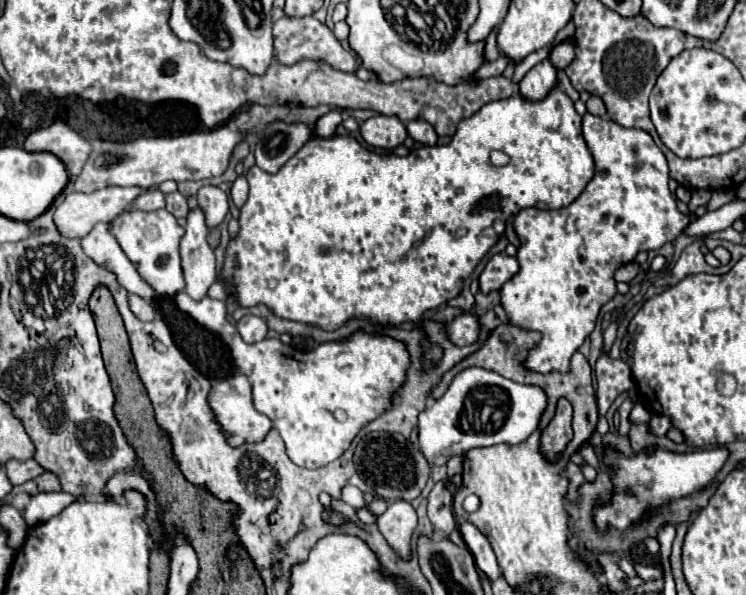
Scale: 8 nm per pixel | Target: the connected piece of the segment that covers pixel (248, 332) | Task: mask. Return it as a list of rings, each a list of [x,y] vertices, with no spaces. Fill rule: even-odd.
[[[244,315],[238,323],[238,333],[242,335],[242,339],[246,343],[256,343],[256,341],[262,341],[268,333],[268,325],[262,317],[256,317],[256,315]]]

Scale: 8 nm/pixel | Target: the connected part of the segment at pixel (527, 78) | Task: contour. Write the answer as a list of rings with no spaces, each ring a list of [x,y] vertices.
[[[548,59],[534,65],[520,81],[520,93],[532,101],[546,97],[546,93],[556,85],[556,69]]]

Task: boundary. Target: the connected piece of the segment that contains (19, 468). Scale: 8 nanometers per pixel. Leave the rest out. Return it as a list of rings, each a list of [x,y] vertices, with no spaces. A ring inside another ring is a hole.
[[[28,459],[28,461],[8,461],[6,463],[6,473],[8,473],[8,479],[12,485],[22,485],[38,475],[44,473],[44,469],[34,461],[34,459]]]

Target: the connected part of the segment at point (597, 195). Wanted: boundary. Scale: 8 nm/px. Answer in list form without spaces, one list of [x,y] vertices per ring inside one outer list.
[[[592,113],[584,115],[582,133],[596,163],[594,177],[582,195],[562,209],[522,209],[514,215],[512,223],[520,239],[516,255],[520,271],[504,283],[500,297],[510,323],[542,333],[540,345],[536,345],[526,359],[526,367],[538,373],[566,373],[572,353],[578,351],[584,339],[592,333],[600,307],[618,293],[614,273],[622,265],[634,261],[638,251],[660,249],[666,243],[674,243],[690,223],[690,217],[678,211],[676,197],[668,189],[666,157],[648,133],[640,129],[626,129],[610,119],[602,119]]]

